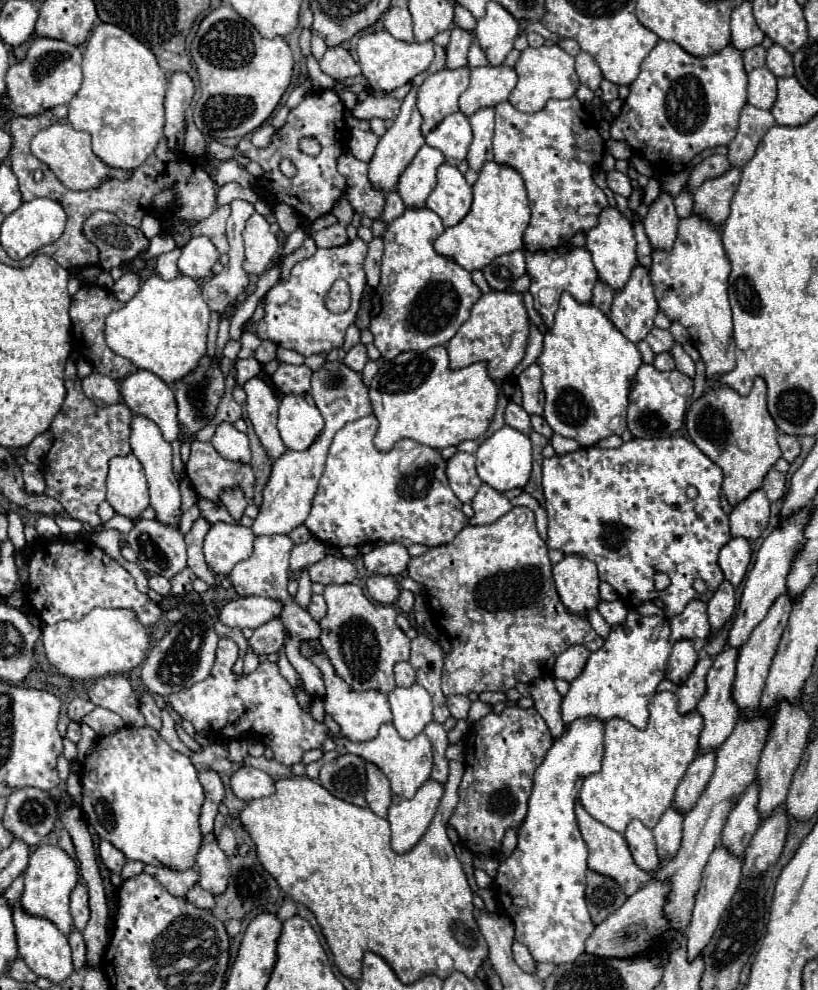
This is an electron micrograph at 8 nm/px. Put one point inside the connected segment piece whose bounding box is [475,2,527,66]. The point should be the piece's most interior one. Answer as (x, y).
(496, 33)

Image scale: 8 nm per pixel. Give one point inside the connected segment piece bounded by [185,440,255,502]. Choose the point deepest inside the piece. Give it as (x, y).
(208, 472)

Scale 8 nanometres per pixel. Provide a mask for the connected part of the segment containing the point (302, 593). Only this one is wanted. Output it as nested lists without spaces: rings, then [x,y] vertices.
[[[303,572],[301,578],[299,578],[299,590],[295,594],[295,602],[303,610],[307,610],[307,604],[311,602],[311,580],[309,580],[309,574],[307,572]]]

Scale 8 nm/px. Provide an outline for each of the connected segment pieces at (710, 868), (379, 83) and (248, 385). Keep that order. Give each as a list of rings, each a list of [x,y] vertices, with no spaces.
[[[721,844],[709,856],[709,862],[707,862],[705,872],[703,872],[701,888],[697,892],[693,918],[691,918],[691,924],[689,924],[689,930],[687,930],[687,958],[689,960],[693,960],[707,946],[715,928],[719,926],[719,920],[721,920],[727,904],[731,902],[731,898],[733,898],[733,894],[735,894],[735,890],[741,882],[741,868],[743,868],[743,856],[735,856],[733,852],[729,852]]]
[[[367,32],[359,38],[357,44],[357,56],[359,56],[359,66],[363,70],[363,76],[369,82],[369,88],[375,92],[391,92],[407,82],[411,82],[417,74],[427,72],[431,62],[433,62],[433,42],[401,42],[395,40],[389,32]]]
[[[259,376],[245,382],[243,390],[247,394],[247,416],[263,448],[267,448],[267,454],[273,460],[283,456],[287,448],[283,440],[279,440],[277,429],[279,398],[275,396],[275,390]]]

